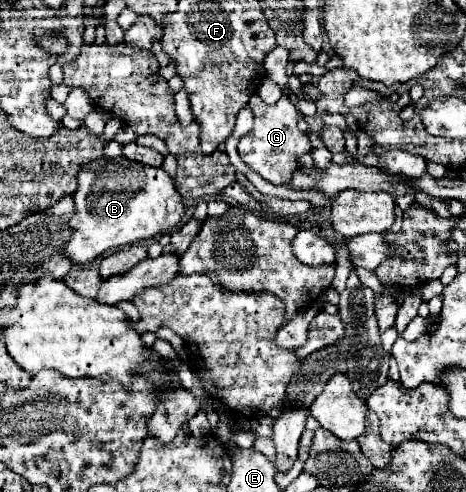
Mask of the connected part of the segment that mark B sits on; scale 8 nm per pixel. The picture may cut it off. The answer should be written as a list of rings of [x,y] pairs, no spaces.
[[[127,158],[87,168],[79,176],[79,188],[73,198],[77,214],[69,220],[73,234],[65,246],[65,256],[73,262],[91,262],[109,248],[169,232],[181,222],[185,212],[173,178],[163,168],[127,162]]]

